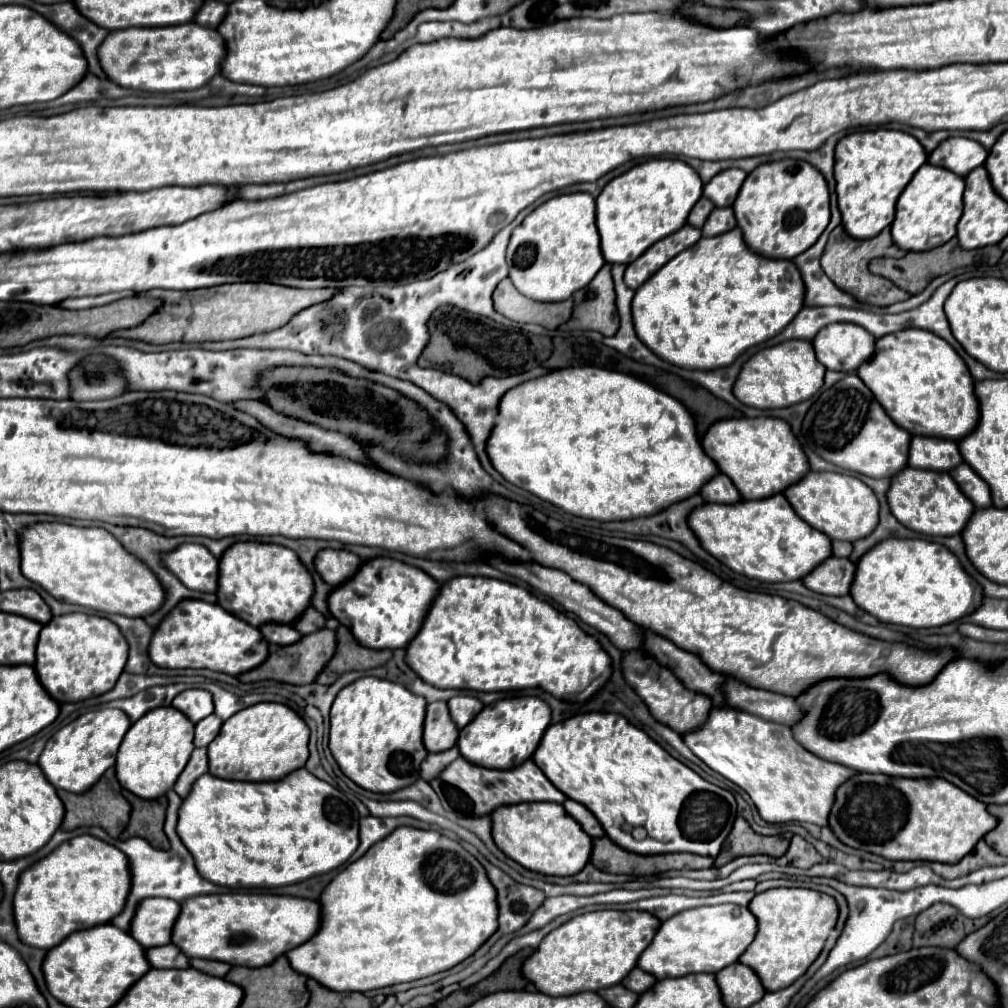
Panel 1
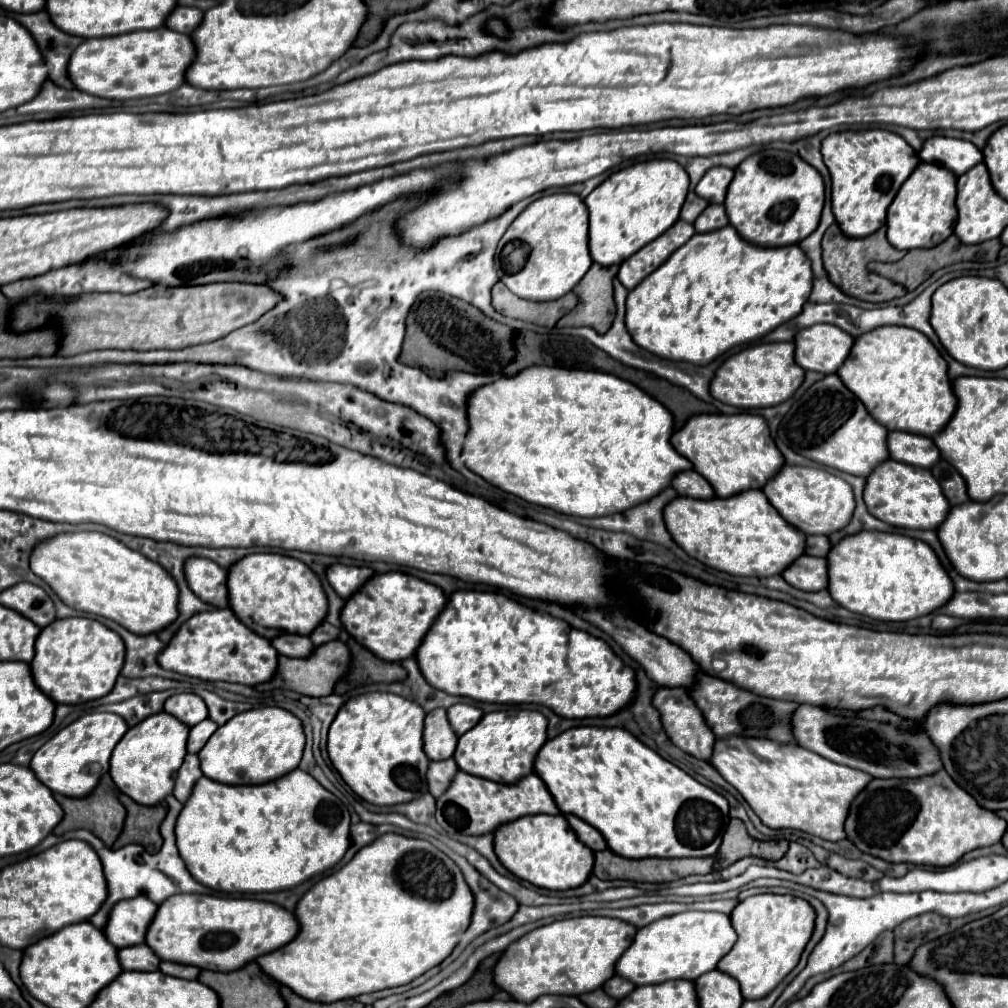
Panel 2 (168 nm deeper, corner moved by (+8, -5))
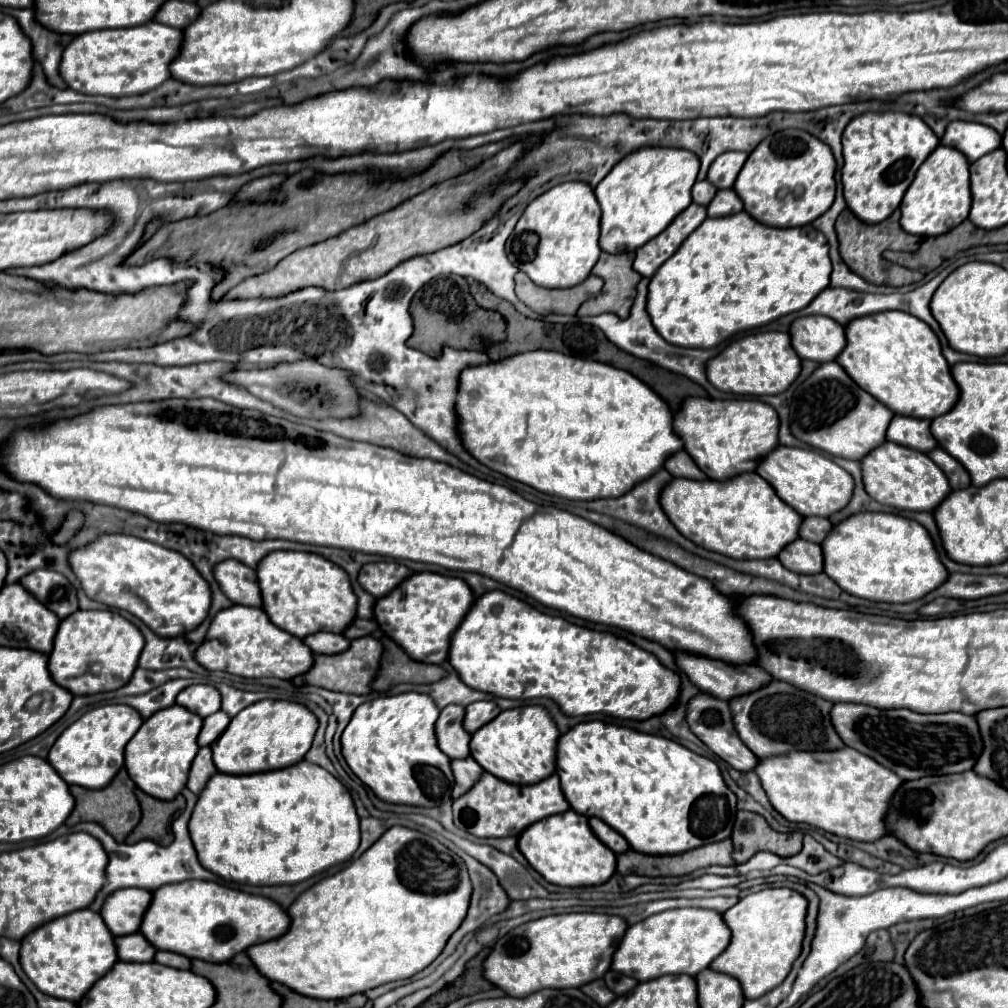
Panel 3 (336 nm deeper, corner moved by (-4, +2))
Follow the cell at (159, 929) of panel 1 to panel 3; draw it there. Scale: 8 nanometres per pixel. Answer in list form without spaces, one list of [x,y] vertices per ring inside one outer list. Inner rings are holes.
[[[123,888],[121,892],[113,892],[113,896],[105,900],[101,916],[113,936],[135,934],[151,900],[151,892],[145,892],[141,888]]]

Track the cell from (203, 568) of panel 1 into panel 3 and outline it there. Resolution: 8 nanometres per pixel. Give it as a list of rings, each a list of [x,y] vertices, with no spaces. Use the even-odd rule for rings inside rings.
[[[223,560],[213,566],[213,576],[233,604],[261,606],[261,594],[253,568],[237,560]]]

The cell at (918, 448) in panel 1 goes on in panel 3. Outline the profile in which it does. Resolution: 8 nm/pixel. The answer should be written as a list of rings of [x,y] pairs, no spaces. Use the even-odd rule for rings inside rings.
[[[895,416],[889,424],[889,442],[919,450],[919,452],[931,452],[937,448],[937,440],[931,434],[931,422],[929,420],[913,420],[905,416]]]

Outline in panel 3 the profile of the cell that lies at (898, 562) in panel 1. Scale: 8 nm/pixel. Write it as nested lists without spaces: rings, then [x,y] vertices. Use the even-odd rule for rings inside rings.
[[[859,512],[837,524],[827,540],[823,540],[821,548],[825,552],[825,574],[835,580],[847,594],[873,602],[907,604],[913,600],[921,600],[923,596],[945,584],[945,580],[949,578],[949,572],[941,564],[929,532],[919,522],[895,514]]]

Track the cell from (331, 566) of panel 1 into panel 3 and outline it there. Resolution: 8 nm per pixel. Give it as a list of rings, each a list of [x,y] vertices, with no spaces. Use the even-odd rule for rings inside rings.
[[[373,562],[365,564],[359,570],[359,584],[375,598],[385,596],[391,592],[401,580],[405,580],[411,574],[409,568],[397,562]]]

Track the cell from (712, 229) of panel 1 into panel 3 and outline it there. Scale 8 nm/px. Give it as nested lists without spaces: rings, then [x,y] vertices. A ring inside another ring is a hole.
[[[719,190],[717,196],[711,200],[711,204],[707,206],[707,214],[711,218],[739,214],[741,210],[743,210],[743,204],[741,204],[739,196],[735,194],[735,190]]]

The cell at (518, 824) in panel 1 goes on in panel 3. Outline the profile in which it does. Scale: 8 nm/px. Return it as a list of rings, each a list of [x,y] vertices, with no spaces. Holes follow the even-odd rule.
[[[575,810],[553,814],[525,828],[519,834],[519,850],[547,882],[557,886],[595,886],[607,882],[615,872],[615,854],[593,836],[589,820]]]

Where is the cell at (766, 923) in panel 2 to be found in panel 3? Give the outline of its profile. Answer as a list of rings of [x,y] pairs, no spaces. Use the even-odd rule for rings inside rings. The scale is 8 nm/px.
[[[765,888],[741,898],[723,914],[733,932],[733,940],[731,946],[713,960],[711,968],[735,976],[743,986],[745,998],[759,998],[777,988],[801,954],[807,906],[807,898],[791,888]]]

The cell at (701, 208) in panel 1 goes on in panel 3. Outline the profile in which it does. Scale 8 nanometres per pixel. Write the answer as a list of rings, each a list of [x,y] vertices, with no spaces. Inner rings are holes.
[[[707,180],[697,182],[693,186],[693,202],[699,206],[707,206],[715,194],[717,194],[717,188],[713,188],[713,184],[709,184]]]

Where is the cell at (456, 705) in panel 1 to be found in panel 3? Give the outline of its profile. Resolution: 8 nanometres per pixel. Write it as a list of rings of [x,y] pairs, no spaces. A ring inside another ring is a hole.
[[[481,700],[481,702],[473,702],[473,704],[465,706],[465,730],[469,734],[477,732],[481,726],[485,726],[495,716],[499,716],[499,712],[501,712],[501,708],[489,700]]]

